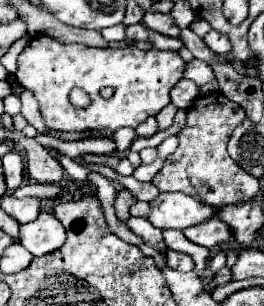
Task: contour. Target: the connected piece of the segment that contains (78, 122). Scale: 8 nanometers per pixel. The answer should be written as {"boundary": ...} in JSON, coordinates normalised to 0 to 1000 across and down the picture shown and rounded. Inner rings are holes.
{"boundary":[[[133,118],[95,150],[95,163],[64,190],[64,268],[117,294],[148,333],[148,359],[163,373],[163,392],[178,418],[231,425],[231,431],[352,431],[352,425],[443,425],[458,412],[519,418],[534,399],[549,399],[564,379],[587,379],[610,353],[640,340],[640,294],[693,255],[701,209],[678,190],[678,176],[648,170],[602,170],[602,163],[519,163],[519,157],[337,157],[322,144],[231,144],[208,124],[186,118]],[[420,281],[436,307],[398,327],[383,320],[375,294]],[[277,288],[307,288],[337,307],[345,346],[337,353],[284,353],[261,333],[261,301]]]}

